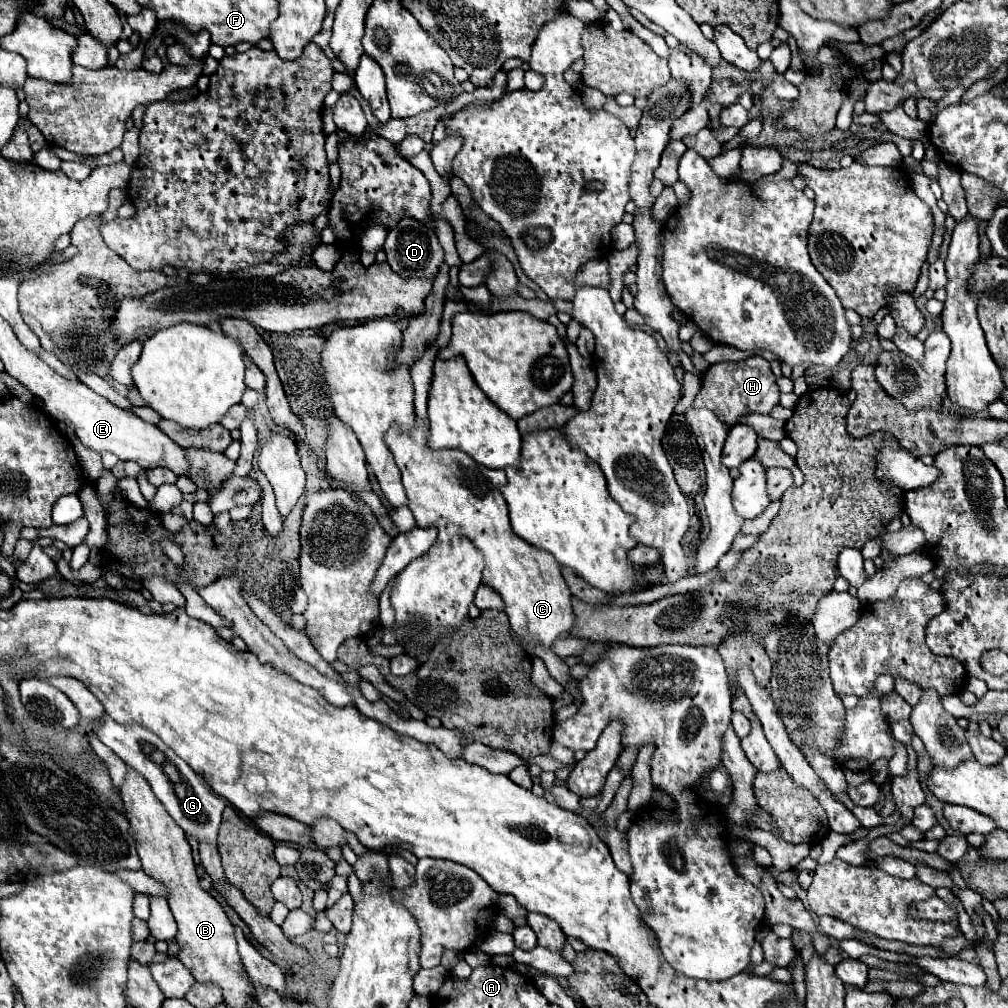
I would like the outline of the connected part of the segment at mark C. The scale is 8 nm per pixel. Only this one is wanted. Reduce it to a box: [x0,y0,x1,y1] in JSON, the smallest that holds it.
[386,419,576,657]

